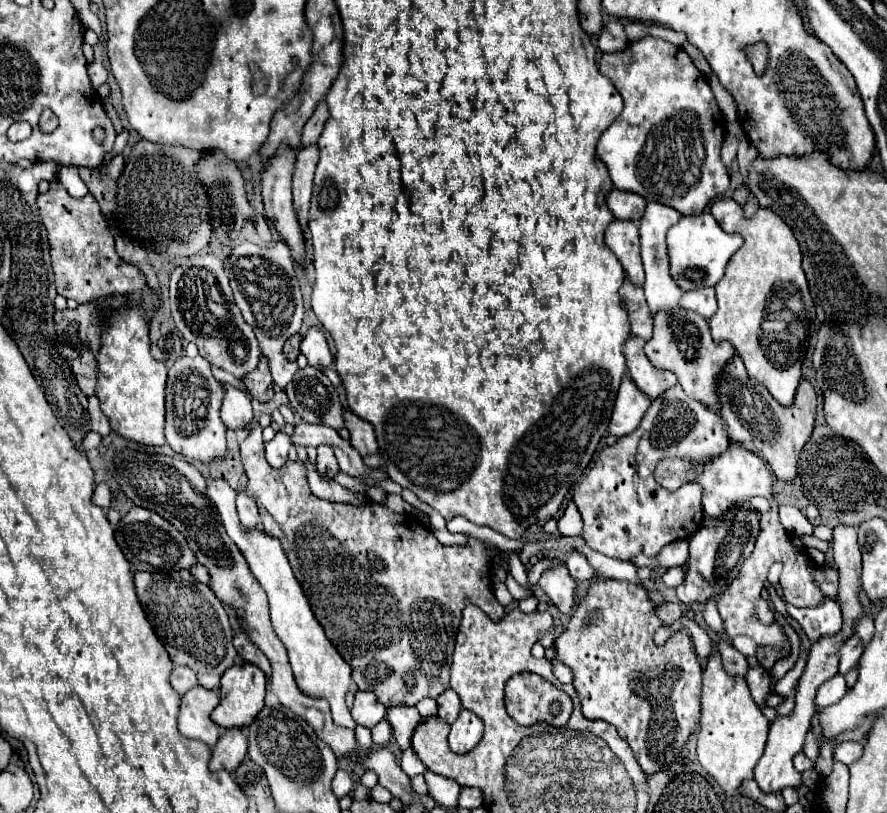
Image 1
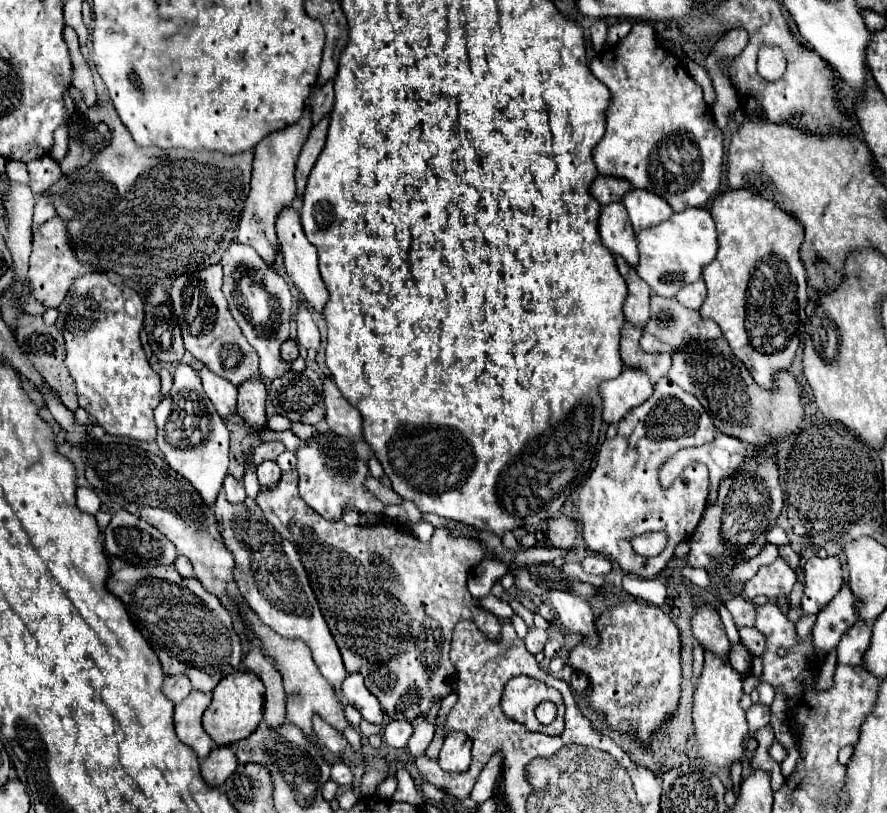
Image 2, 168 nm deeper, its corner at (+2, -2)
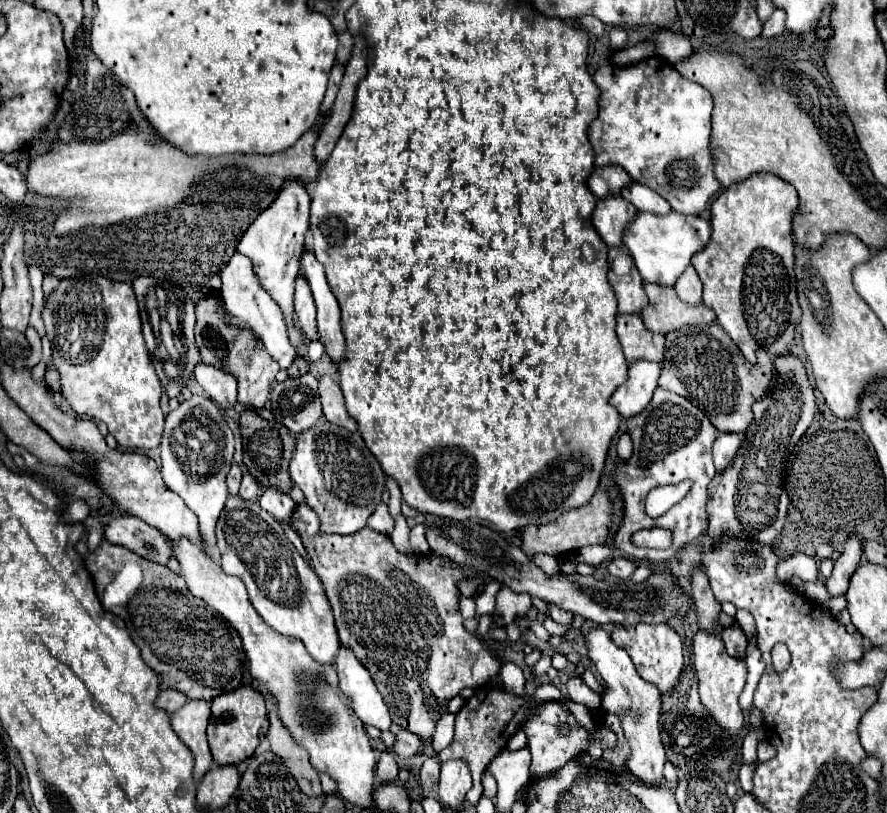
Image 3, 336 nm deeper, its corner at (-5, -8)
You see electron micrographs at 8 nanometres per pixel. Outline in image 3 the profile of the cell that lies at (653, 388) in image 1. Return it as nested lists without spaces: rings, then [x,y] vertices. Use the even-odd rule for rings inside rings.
[[[617,314],[617,336],[627,362],[661,362],[665,352],[665,338],[663,334],[647,330],[639,314]]]

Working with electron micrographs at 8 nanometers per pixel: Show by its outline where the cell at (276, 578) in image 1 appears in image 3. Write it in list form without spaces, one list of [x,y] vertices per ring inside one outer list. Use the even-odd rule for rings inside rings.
[[[229,496],[217,522],[217,546],[225,574],[243,580],[257,614],[281,634],[299,638],[317,662],[333,664],[341,644],[331,604],[317,574],[305,564],[281,524],[255,500]]]

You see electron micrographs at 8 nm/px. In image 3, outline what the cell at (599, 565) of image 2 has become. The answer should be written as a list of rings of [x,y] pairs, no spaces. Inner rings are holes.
[[[615,558],[615,560],[609,562],[609,566],[607,566],[609,574],[611,574],[611,576],[617,576],[617,578],[621,578],[621,580],[629,578],[629,576],[635,572],[635,568],[637,568],[637,562],[627,560],[627,558]]]

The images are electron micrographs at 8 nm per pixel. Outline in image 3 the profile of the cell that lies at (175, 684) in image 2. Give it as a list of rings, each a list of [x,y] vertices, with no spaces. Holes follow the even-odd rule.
[[[163,690],[159,692],[157,700],[155,700],[155,708],[165,710],[167,714],[173,714],[175,710],[179,710],[189,698],[185,698],[185,694],[177,692],[177,690]]]

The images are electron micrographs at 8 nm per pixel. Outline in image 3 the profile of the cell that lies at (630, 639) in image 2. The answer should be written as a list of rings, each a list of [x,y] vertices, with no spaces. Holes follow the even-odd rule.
[[[617,624],[613,630],[613,642],[617,646],[623,646],[623,650],[633,660],[637,674],[643,680],[653,682],[663,694],[675,688],[679,672],[683,668],[683,642],[669,624],[633,624],[633,626]]]

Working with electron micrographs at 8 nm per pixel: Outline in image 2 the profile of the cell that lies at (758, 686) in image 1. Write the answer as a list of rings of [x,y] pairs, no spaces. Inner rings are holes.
[[[740,644],[740,646],[732,646],[728,660],[730,660],[732,668],[738,670],[742,676],[748,676],[748,674],[750,674],[750,668],[752,668],[752,656],[750,656],[750,652],[748,652],[742,644]]]

